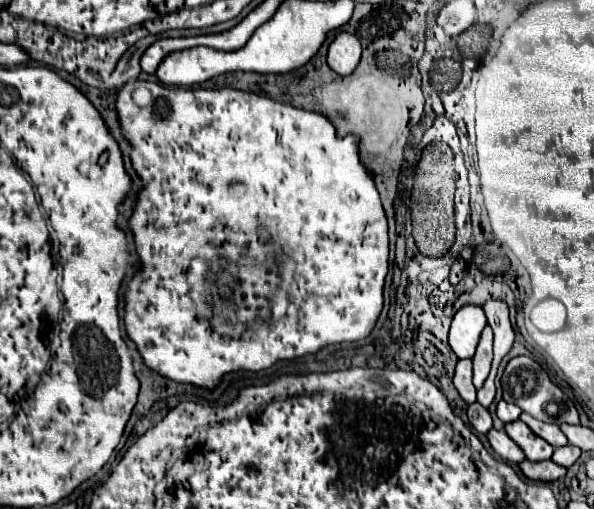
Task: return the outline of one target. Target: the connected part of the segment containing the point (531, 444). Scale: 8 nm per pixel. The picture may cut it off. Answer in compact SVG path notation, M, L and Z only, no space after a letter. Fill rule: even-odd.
M511 421L505 425L505 433L523 449L529 461L541 461L541 459L551 459L553 447L537 437L523 421Z

